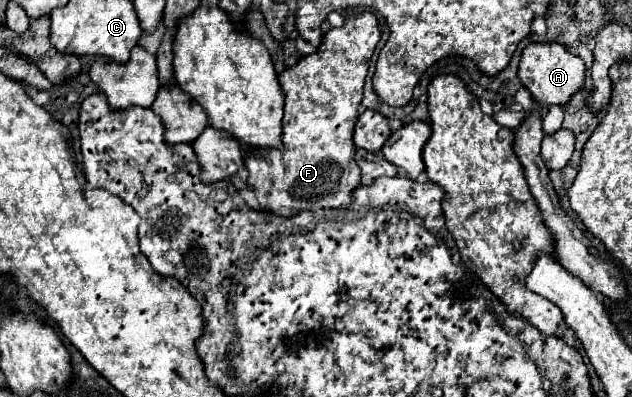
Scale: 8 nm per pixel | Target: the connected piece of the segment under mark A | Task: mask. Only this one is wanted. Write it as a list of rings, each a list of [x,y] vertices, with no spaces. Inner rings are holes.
[[[529,44],[523,50],[517,76],[541,106],[565,106],[583,88],[585,66],[581,58],[565,52],[559,44]]]

